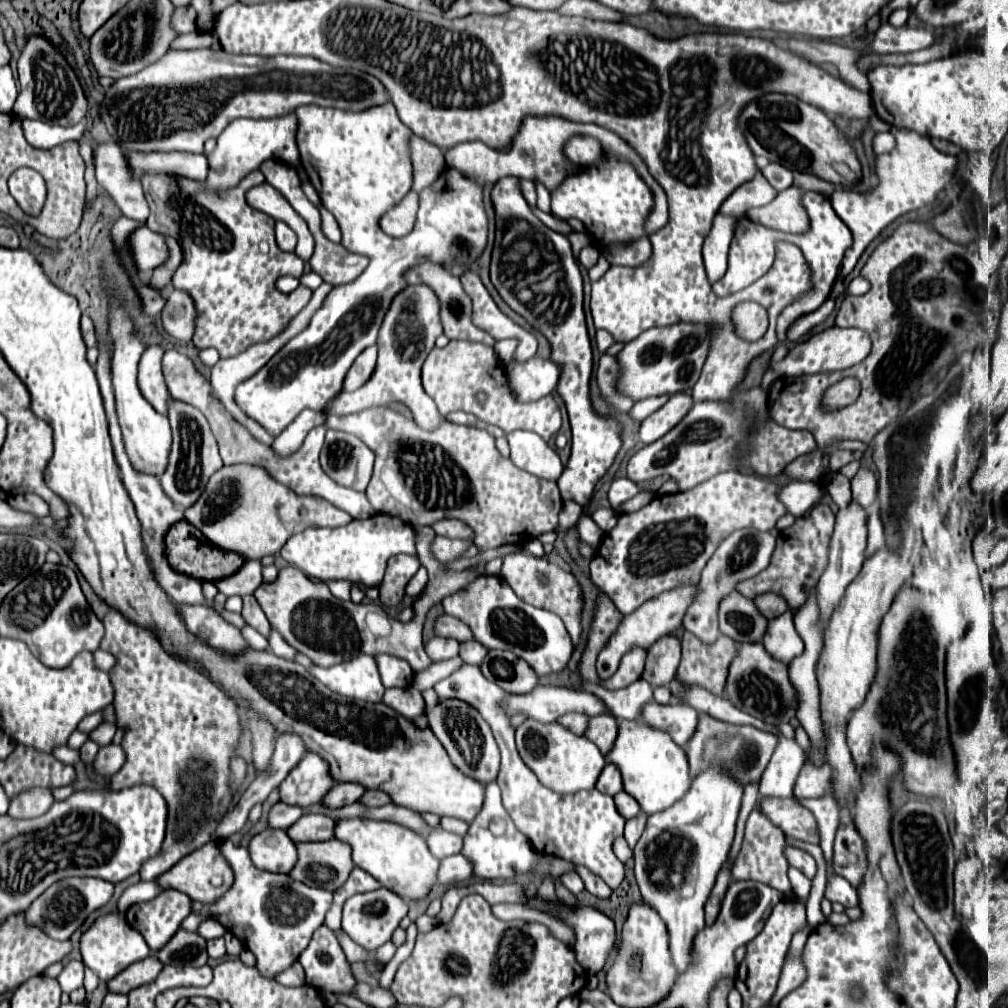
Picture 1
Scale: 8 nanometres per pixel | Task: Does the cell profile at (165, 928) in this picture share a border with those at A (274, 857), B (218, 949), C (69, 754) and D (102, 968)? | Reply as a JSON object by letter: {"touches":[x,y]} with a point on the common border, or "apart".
{"A":"apart","B":"apart","C":"apart","D":{"touches":[138,931]}}

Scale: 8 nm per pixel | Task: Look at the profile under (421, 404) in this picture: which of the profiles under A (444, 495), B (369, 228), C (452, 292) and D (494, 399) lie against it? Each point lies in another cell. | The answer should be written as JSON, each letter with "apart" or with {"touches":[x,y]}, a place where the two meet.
{"A":{"touches":[361,411]},"B":{"touches":[387,311]},"C":{"touches":[437,296]},"D":{"touches":[424,390]}}

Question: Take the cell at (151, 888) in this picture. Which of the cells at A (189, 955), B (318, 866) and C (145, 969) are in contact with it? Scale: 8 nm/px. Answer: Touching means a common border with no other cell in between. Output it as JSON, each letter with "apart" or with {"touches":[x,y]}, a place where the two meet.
{"A":"apart","B":"apart","C":"apart"}

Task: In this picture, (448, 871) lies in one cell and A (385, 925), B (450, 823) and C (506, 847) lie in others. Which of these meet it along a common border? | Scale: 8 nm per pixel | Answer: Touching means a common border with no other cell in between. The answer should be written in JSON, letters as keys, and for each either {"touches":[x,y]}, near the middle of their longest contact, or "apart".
{"A":"apart","B":"apart","C":{"touches":[467,860]}}

